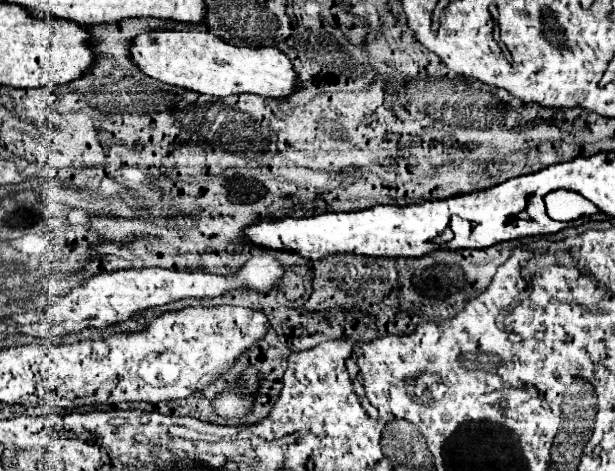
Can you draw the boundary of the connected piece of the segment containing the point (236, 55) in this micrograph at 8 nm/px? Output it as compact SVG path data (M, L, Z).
M152 30L142 32L136 38L132 38L128 46L128 60L138 66L138 70L144 76L150 76L158 82L186 88L192 92L202 92L210 96L232 96L232 94L260 94L266 98L284 98L294 92L296 84L296 72L292 70L290 60L286 54L282 54L278 48L246 48L246 46L232 46L224 42L222 38L204 32L204 30Z

